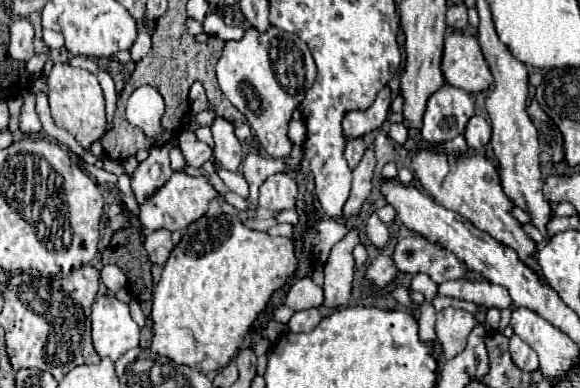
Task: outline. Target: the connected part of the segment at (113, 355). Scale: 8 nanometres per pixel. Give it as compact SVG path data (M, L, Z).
M103 295L93 303L93 347L99 357L117 361L125 351L139 345L139 327L129 315L129 305L111 295Z

